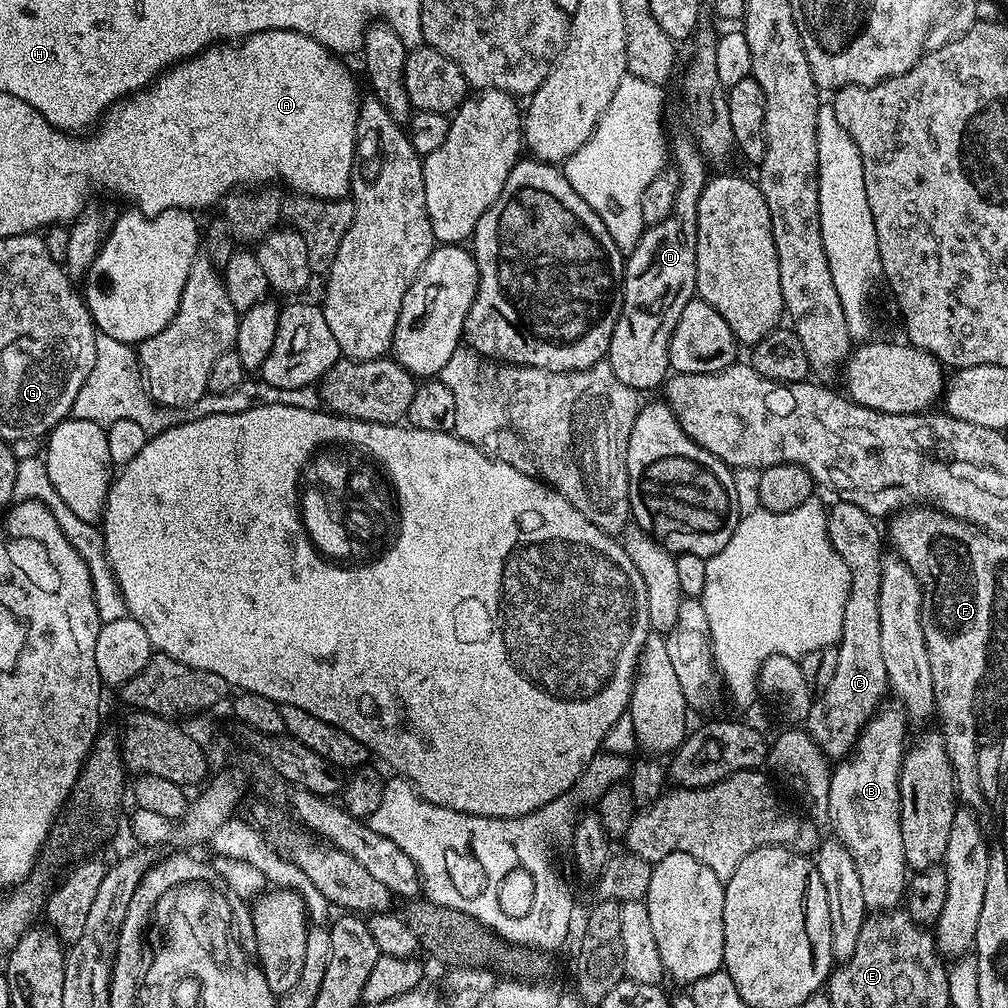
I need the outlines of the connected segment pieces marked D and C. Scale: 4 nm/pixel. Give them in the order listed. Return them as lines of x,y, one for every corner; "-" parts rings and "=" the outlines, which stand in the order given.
687,134
671,137
670,160
680,176
678,198
674,198
674,210
662,222
645,227
642,238
634,250
627,253
624,262
624,289
622,289
622,306
618,314
618,322
614,326
614,334
610,334
610,346
606,363
618,377
618,382
626,382
626,386
635,388
641,394
647,394
651,388
659,389
670,375
668,366
668,347
674,334
674,326
678,326
678,318
682,310
686,310
686,302
696,296
696,219
698,218
698,198
704,185
710,179
710,170
704,156
692,137
=
837,499
835,503
833,508
827,509
828,537
834,550
838,550
842,562
846,562
846,570
850,570
850,594
846,602
846,614
842,614
842,634
838,641
838,667
834,670
830,686
819,689
818,695
813,699
808,711
806,731
813,742
823,750
825,756
843,758
852,751
860,731
864,729
868,719
885,703
884,695
887,697
890,692
886,665
882,658
882,626
878,622
878,586
882,586
882,562
886,555
886,544
882,539
881,525
879,528
876,525
879,523
873,516
866,514
866,510
854,506
854,502
842,499

